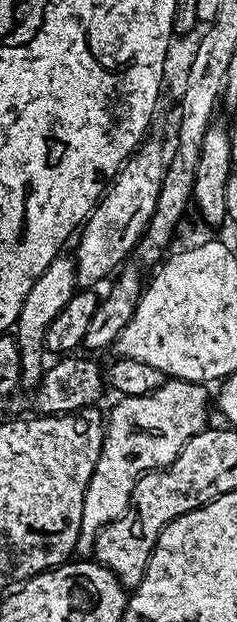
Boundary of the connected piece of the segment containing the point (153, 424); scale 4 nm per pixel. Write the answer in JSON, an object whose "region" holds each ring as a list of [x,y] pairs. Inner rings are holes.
{"region":[[[167,379],[159,389],[140,397],[121,397],[120,401],[108,412],[102,452],[98,464],[95,465],[94,474],[87,485],[86,497],[82,506],[82,528],[76,541],[75,555],[80,558],[88,558],[95,551],[97,534],[107,524],[112,523],[118,517],[125,514],[129,506],[130,496],[133,495],[135,484],[141,475],[151,473],[154,470],[163,470],[177,459],[178,453],[186,443],[197,435],[198,432],[207,429],[208,423],[208,392],[203,383],[187,382],[180,379]]]}

